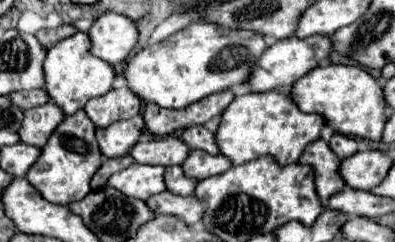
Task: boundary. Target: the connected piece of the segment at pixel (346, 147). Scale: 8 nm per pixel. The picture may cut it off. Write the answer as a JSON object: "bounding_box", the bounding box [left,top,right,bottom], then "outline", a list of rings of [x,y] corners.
{"bounding_box":[330,134,358,160],"outline":[[[334,134],[334,136],[330,138],[330,148],[332,148],[332,152],[334,152],[340,160],[344,160],[344,158],[348,158],[348,156],[352,156],[352,154],[358,152],[358,142],[356,142],[354,138],[350,138],[350,136]]]}

